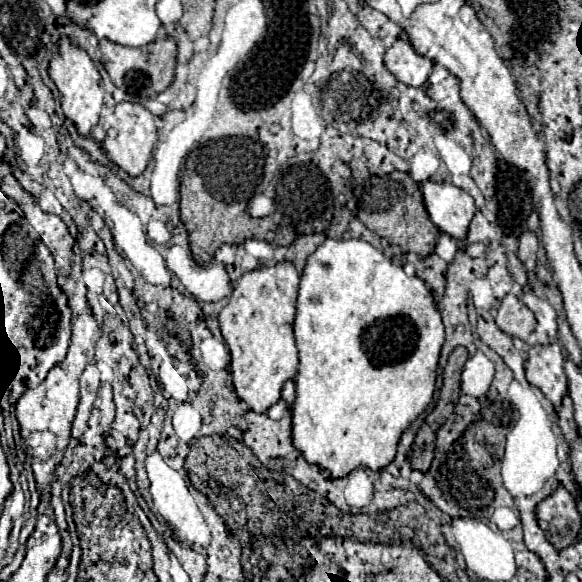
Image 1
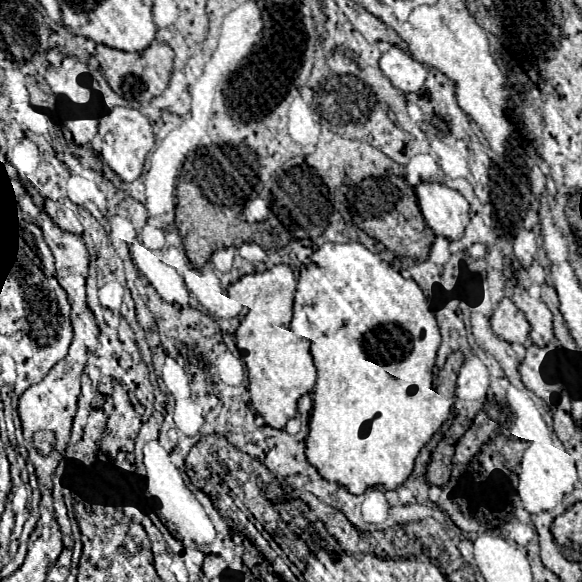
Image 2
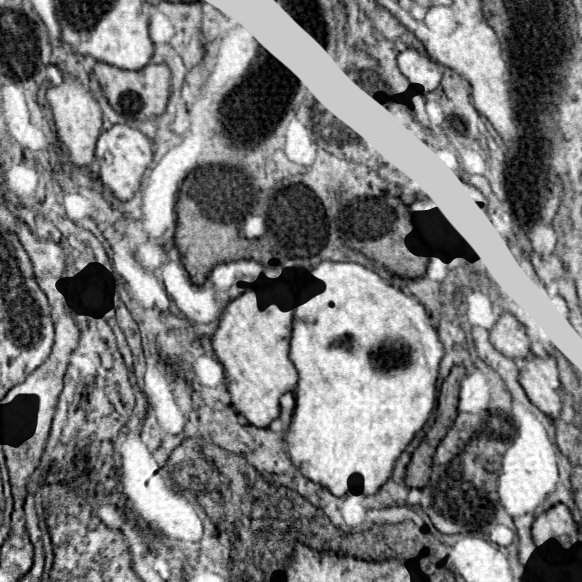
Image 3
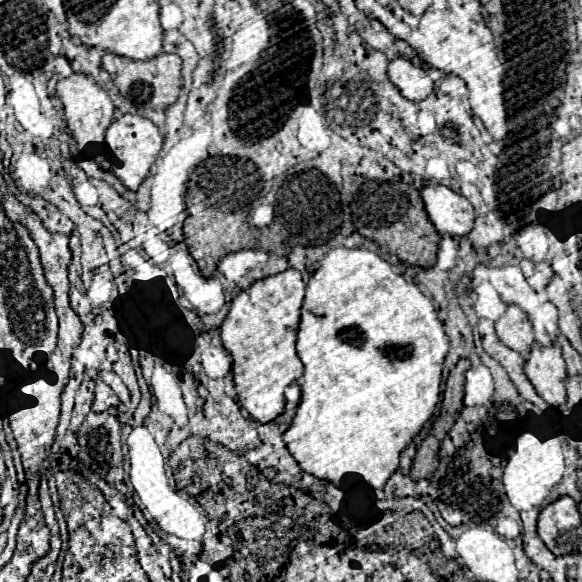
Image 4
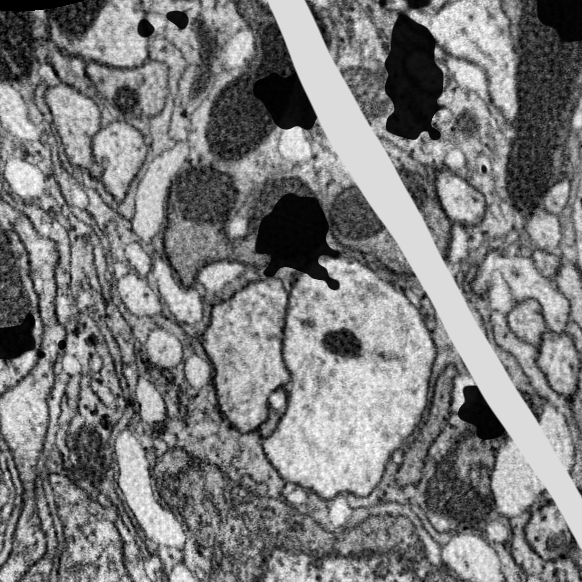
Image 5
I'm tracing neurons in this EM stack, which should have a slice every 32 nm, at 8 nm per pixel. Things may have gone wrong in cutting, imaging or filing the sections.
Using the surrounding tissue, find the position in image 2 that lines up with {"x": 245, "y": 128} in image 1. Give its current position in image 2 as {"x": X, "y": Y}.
{"x": 242, "y": 132}

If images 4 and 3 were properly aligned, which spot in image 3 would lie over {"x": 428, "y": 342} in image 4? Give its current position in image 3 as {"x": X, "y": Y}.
{"x": 421, "y": 349}

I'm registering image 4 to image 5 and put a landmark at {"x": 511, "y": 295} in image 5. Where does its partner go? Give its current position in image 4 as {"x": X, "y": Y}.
{"x": 497, "y": 302}

